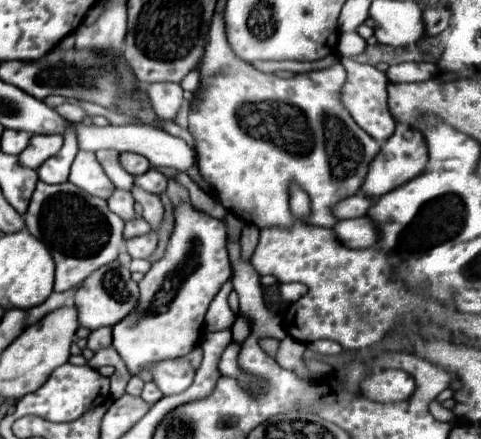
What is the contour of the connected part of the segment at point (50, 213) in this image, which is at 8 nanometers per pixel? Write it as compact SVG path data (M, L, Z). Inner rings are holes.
M38 181L26 211L26 229L50 249L56 263L54 291L62 293L74 289L92 271L118 257L124 221L108 209L104 199L86 195L76 185L70 185L70 181L62 185Z

